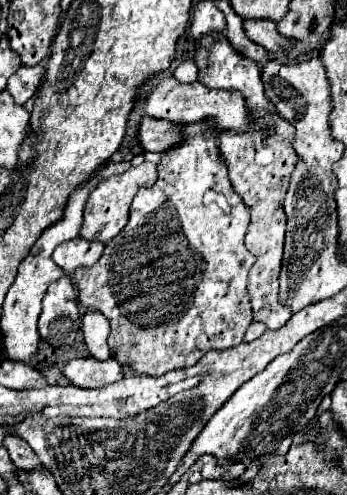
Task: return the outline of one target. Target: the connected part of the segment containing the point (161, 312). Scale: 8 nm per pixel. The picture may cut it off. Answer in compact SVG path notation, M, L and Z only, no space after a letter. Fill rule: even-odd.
M204 123L178 125L184 141L162 153L158 181L150 189L140 189L132 201L130 221L112 243L104 247L102 257L92 267L80 267L74 281L82 307L98 309L110 323L108 347L112 357L138 375L160 377L168 371L196 365L206 351L228 349L242 343L252 323L250 299L246 291L248 271L254 255L244 247L244 235L250 223L250 207L232 189L228 169L220 161L218 133Z

